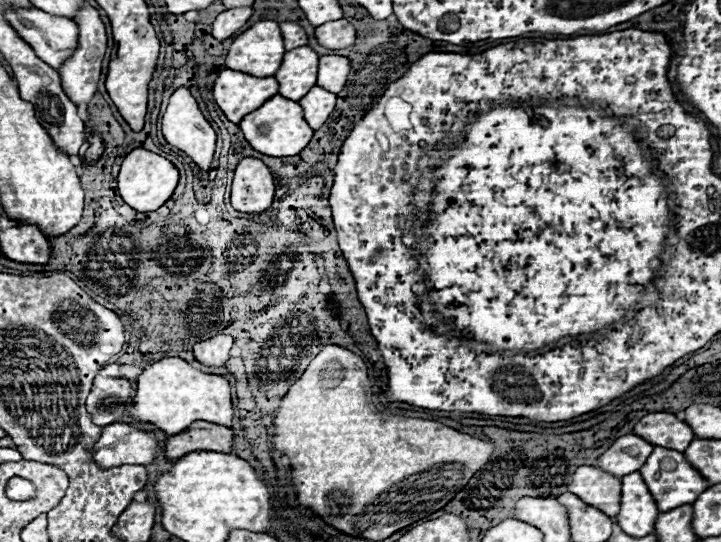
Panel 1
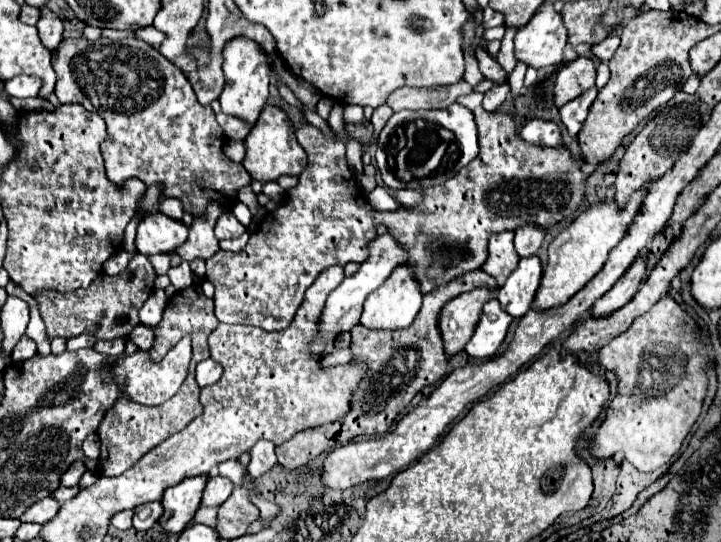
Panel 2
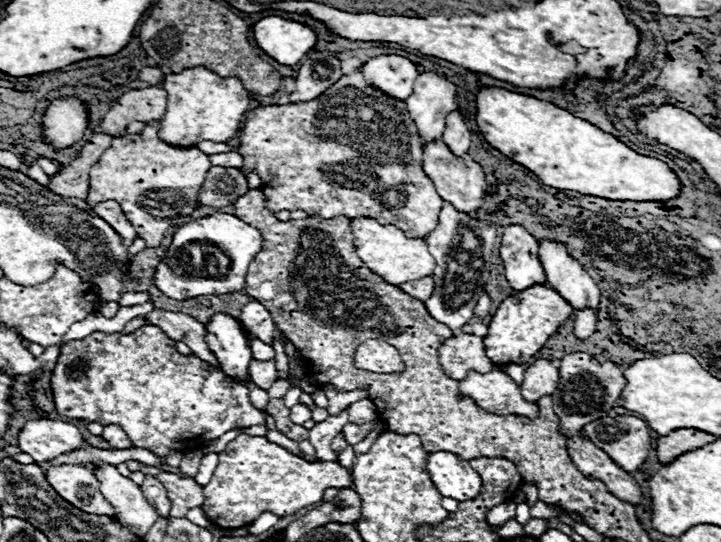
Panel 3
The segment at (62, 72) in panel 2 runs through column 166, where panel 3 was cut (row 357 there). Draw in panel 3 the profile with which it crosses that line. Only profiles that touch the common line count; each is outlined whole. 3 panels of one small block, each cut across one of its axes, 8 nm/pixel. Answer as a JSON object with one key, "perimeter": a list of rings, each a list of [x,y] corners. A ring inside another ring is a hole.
{"perimeter":[[[142,326],[130,336],[94,332],[82,340],[72,340],[62,346],[62,356],[52,370],[52,392],[56,410],[62,416],[86,422],[100,422],[102,426],[116,424],[132,440],[136,448],[150,450],[156,456],[166,456],[170,450],[190,452],[202,450],[208,440],[216,440],[228,430],[264,424],[264,414],[252,406],[248,388],[234,382],[214,366],[196,356],[182,356],[174,340],[168,338],[158,326]]]}

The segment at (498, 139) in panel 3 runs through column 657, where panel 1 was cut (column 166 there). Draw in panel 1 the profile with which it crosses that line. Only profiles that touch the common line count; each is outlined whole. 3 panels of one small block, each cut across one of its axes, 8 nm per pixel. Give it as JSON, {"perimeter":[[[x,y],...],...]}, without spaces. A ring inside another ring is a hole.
{"perimeter":[[[136,148],[122,160],[122,168],[118,174],[118,190],[120,190],[120,196],[124,198],[124,202],[138,212],[158,210],[164,202],[168,202],[168,198],[172,196],[176,186],[178,186],[178,168],[170,160],[150,152],[146,148]]]}

